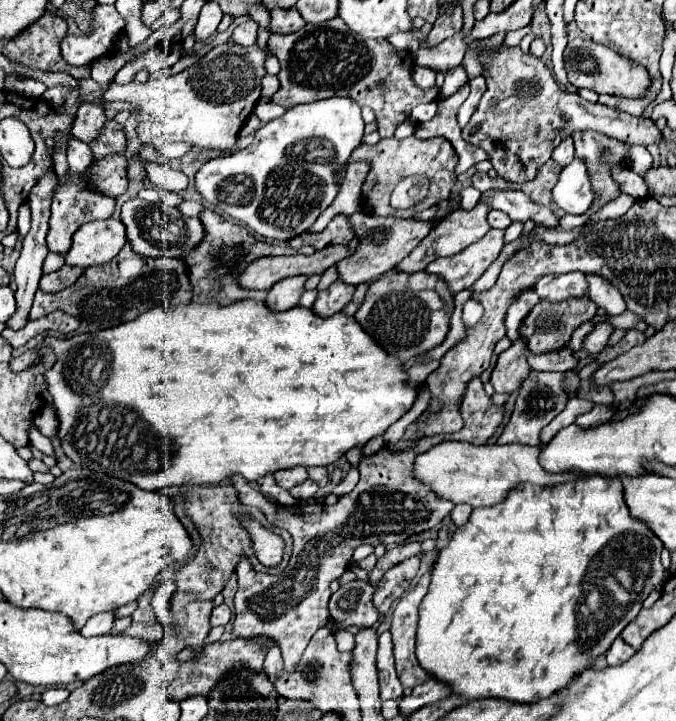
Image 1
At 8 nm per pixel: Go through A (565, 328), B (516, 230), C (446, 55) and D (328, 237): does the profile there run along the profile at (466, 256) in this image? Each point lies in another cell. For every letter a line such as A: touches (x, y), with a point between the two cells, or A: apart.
A: apart
B: touches (504, 236)
C: apart
D: apart

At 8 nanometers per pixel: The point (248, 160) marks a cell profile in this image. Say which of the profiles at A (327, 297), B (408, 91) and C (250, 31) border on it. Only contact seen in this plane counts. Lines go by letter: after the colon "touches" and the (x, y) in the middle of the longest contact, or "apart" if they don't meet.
A: apart
B: touches (326, 98)
C: apart

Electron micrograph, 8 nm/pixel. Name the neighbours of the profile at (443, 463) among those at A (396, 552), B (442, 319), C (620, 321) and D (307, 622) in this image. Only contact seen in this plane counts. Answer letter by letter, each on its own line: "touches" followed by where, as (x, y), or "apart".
A: apart
B: apart
C: apart
D: touches (425, 451)

